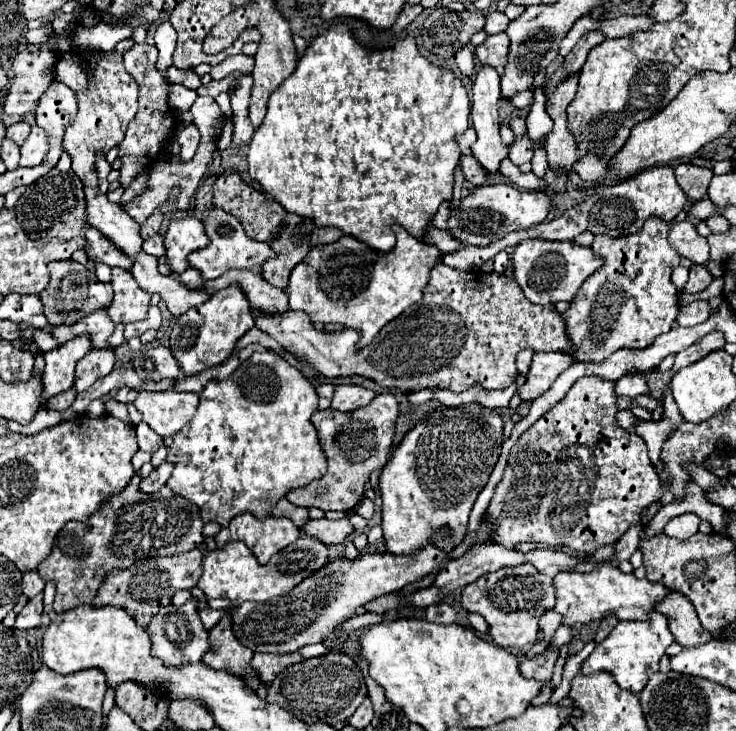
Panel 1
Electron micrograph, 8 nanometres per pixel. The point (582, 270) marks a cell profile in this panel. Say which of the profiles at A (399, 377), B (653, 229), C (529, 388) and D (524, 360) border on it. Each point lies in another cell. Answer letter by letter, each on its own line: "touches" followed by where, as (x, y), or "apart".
A: touches (527, 297)
B: touches (592, 273)
C: apart
D: apart

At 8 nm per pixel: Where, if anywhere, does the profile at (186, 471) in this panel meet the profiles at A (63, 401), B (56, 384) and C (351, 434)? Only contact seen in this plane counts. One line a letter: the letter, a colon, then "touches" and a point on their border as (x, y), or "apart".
A: apart
B: apart
C: touches (321, 449)

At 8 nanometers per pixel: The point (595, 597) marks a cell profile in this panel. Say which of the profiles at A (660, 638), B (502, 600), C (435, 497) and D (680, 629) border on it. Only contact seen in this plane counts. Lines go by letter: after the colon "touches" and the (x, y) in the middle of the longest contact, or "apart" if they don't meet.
A: touches (637, 620)
B: touches (553, 592)
C: apart
D: touches (662, 599)

